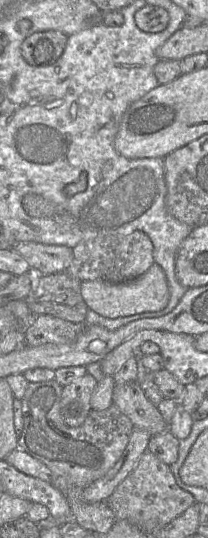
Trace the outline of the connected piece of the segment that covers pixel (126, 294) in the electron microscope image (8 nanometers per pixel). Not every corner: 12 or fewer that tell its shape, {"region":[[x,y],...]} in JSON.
{"region":[[157,263],[129,282],[81,282],[107,318],[159,311],[170,299]]}

